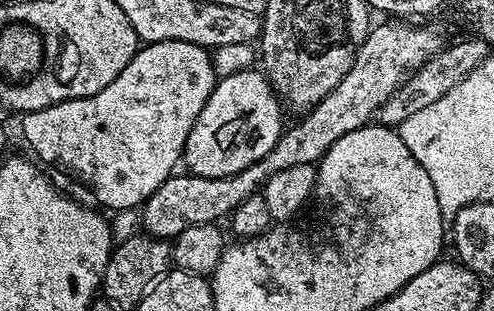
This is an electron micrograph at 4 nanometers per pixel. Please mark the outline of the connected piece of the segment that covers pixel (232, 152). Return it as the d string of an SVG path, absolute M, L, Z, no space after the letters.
M243 68L220 79L209 94L183 147L182 163L192 176L225 178L245 170L275 148L279 140L279 100L276 89L262 71Z

